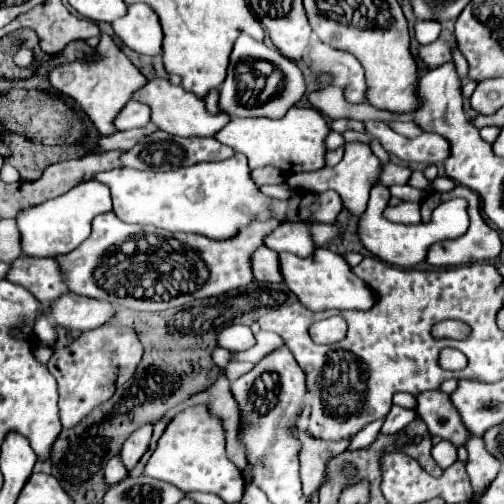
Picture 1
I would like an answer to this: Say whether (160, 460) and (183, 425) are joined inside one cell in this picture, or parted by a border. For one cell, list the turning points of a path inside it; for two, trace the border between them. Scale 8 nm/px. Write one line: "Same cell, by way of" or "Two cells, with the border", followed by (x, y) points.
Same cell, by way of (175, 455)

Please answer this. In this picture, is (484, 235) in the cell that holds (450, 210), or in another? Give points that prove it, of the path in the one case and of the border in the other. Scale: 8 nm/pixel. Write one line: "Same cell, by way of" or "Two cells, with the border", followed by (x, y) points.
Two cells, with the border (425, 222), (431, 220), (434, 210), (441, 203), (454, 198), (466, 199), (468, 201), (468, 214), (470, 217), (469, 228), (458, 239), (445, 241)

